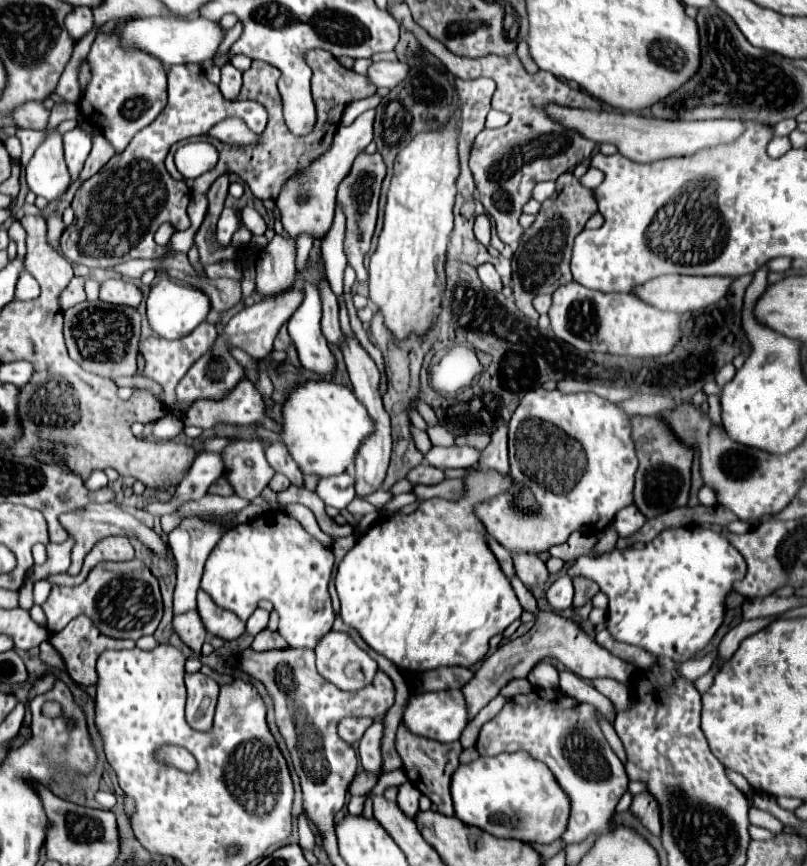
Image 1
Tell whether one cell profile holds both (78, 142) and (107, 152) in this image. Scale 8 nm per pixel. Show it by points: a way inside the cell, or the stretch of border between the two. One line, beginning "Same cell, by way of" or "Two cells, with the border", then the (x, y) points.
Two cells, with the border (78, 178), (80, 171), (83, 169), (85, 160), (87, 159), (87, 156), (89, 156), (92, 150), (92, 140), (90, 137), (89, 130)

